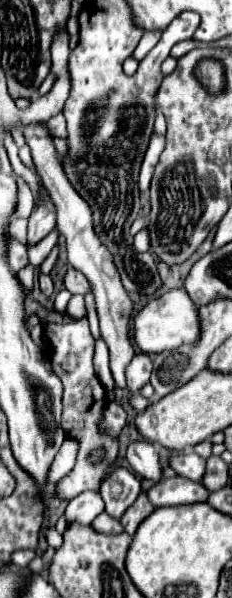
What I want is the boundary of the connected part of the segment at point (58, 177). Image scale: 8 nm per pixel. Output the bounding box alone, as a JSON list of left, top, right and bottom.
[24,122,134,390]

